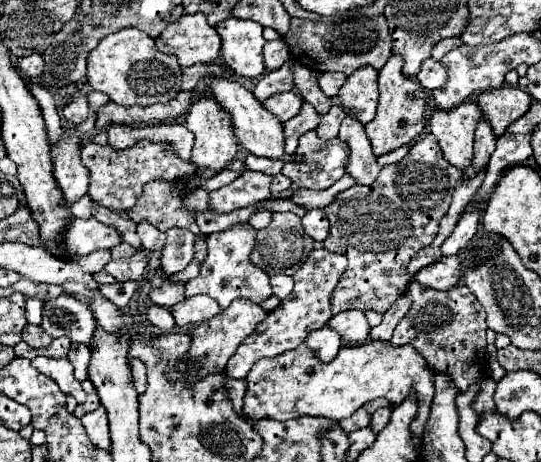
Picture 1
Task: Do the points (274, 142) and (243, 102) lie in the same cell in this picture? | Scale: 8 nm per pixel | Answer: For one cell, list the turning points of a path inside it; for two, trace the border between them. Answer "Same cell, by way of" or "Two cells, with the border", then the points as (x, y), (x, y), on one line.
Same cell, by way of (251, 110)

